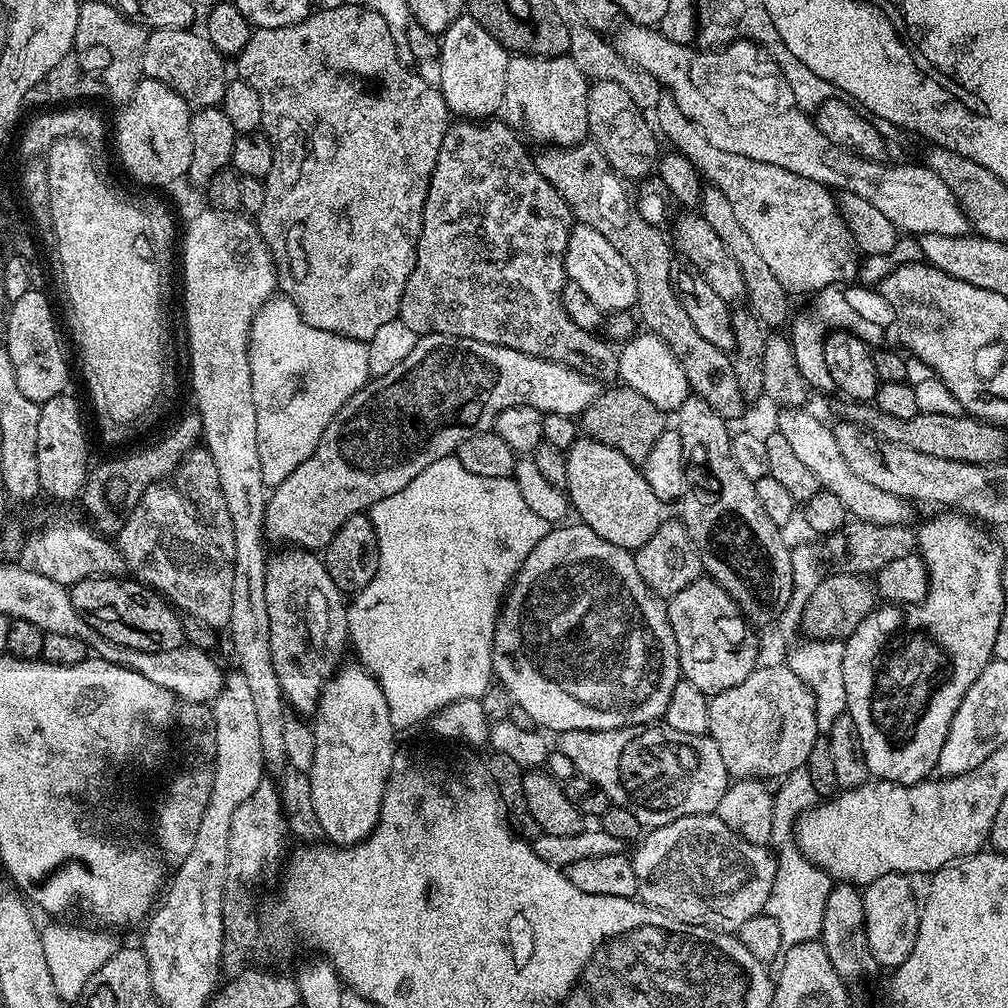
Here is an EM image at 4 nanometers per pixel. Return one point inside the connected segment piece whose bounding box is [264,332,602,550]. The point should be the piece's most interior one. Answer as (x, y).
(448, 389)

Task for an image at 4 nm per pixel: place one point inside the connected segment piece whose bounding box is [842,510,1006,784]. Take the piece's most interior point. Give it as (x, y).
(904, 682)

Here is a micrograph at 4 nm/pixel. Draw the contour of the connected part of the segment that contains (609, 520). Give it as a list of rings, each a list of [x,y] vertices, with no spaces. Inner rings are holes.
[[[578,438],[566,450],[566,455],[568,457],[566,495],[574,512],[580,515],[577,516],[579,523],[594,530],[594,534],[598,534],[598,538],[606,538],[606,542],[619,548],[635,550],[646,546],[646,542],[650,542],[654,530],[658,530],[658,526],[662,522],[662,515],[660,516],[662,502],[658,498],[658,494],[654,494],[654,490],[650,490],[643,471],[637,465],[632,464],[630,458],[626,458],[626,454],[618,454],[618,450],[597,440]]]

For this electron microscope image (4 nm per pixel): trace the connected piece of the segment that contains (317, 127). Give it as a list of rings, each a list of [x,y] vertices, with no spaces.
[[[342,2],[336,8],[321,8],[313,11],[302,22],[298,22],[294,26],[282,26],[281,28],[256,28],[253,31],[250,42],[246,42],[246,46],[235,57],[236,64],[235,75],[247,82],[250,86],[254,86],[254,90],[258,90],[258,94],[262,98],[262,130],[270,138],[272,149],[274,150],[274,166],[270,170],[270,174],[264,180],[266,186],[266,202],[262,206],[262,210],[258,214],[258,227],[262,238],[266,242],[266,246],[272,251],[272,260],[276,264],[276,283],[279,291],[287,296],[290,303],[296,307],[296,312],[302,314],[302,318],[306,322],[310,322],[312,328],[318,330],[326,330],[334,336],[345,336],[355,340],[367,341],[374,338],[374,334],[381,326],[386,326],[386,322],[397,319],[400,314],[400,303],[402,302],[402,294],[406,290],[406,282],[410,282],[410,274],[414,270],[414,262],[416,261],[416,247],[418,246],[418,238],[422,234],[422,214],[424,213],[424,203],[426,202],[426,194],[430,186],[430,178],[434,166],[438,162],[438,154],[442,150],[442,138],[447,134],[450,127],[450,113],[444,96],[435,83],[432,84],[428,80],[423,80],[409,65],[402,63],[396,53],[394,46],[394,38],[390,38],[390,30],[386,27],[386,22],[372,8],[360,4],[348,4]]]

